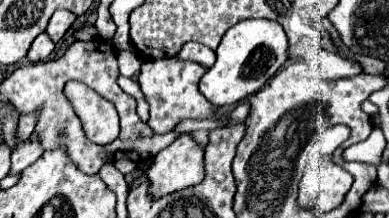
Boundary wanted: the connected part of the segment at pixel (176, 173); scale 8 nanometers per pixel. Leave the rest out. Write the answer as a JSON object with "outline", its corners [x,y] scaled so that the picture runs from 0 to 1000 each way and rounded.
{"outline":[[[483,610],[411,693],[375,784],[391,913],[494,858],[524,821],[524,693]]]}

